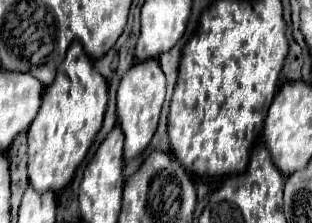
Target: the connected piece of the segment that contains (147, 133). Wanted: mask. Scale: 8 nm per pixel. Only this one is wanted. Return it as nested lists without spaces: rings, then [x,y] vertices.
[[[158,62],[134,64],[124,74],[120,88],[118,88],[118,122],[126,136],[126,142],[124,142],[124,158],[126,160],[140,156],[148,148],[148,144],[156,132],[156,126],[158,126],[164,94],[166,94],[166,78],[164,78]]]

